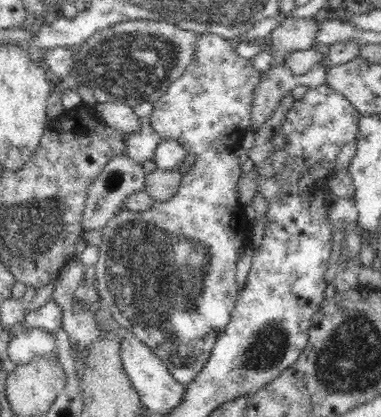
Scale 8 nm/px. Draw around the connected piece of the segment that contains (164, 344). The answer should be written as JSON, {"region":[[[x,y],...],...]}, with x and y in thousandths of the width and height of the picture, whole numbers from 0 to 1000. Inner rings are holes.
{"region":[[[543,79],[525,84],[512,106],[512,144],[486,165],[475,187],[433,221],[433,228],[402,247],[402,273],[396,273],[399,309],[423,326],[425,338],[457,336],[470,341],[499,369],[514,369],[517,384],[501,408],[475,427],[465,465],[449,480],[423,484],[404,482],[394,504],[378,508],[346,508],[320,501],[304,518],[270,547],[268,580],[257,592],[257,626],[252,631],[249,686],[262,707],[265,722],[289,741],[294,760],[310,772],[318,787],[346,796],[375,825],[383,825],[407,851],[433,873],[444,892],[480,921],[507,916],[507,909],[530,890],[551,863],[559,832],[570,813],[591,796],[591,784],[606,767],[609,743],[622,715],[622,681],[617,679],[617,638],[627,595],[659,585],[659,559],[664,540],[646,528],[640,492],[622,477],[622,434],[646,417],[633,410],[627,365],[633,336],[664,307],[659,290],[659,259],[664,259],[664,216],[685,197],[690,173],[675,170],[654,141],[625,134],[619,101],[596,98],[583,86]]]}

